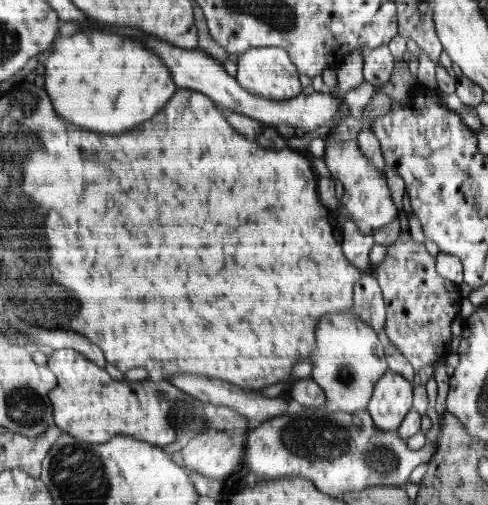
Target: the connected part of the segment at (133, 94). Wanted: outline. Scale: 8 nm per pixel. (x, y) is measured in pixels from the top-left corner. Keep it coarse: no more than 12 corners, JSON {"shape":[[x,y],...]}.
{"shape":[[112,33],[60,37],[56,113],[110,135],[176,93],[163,58]]}

